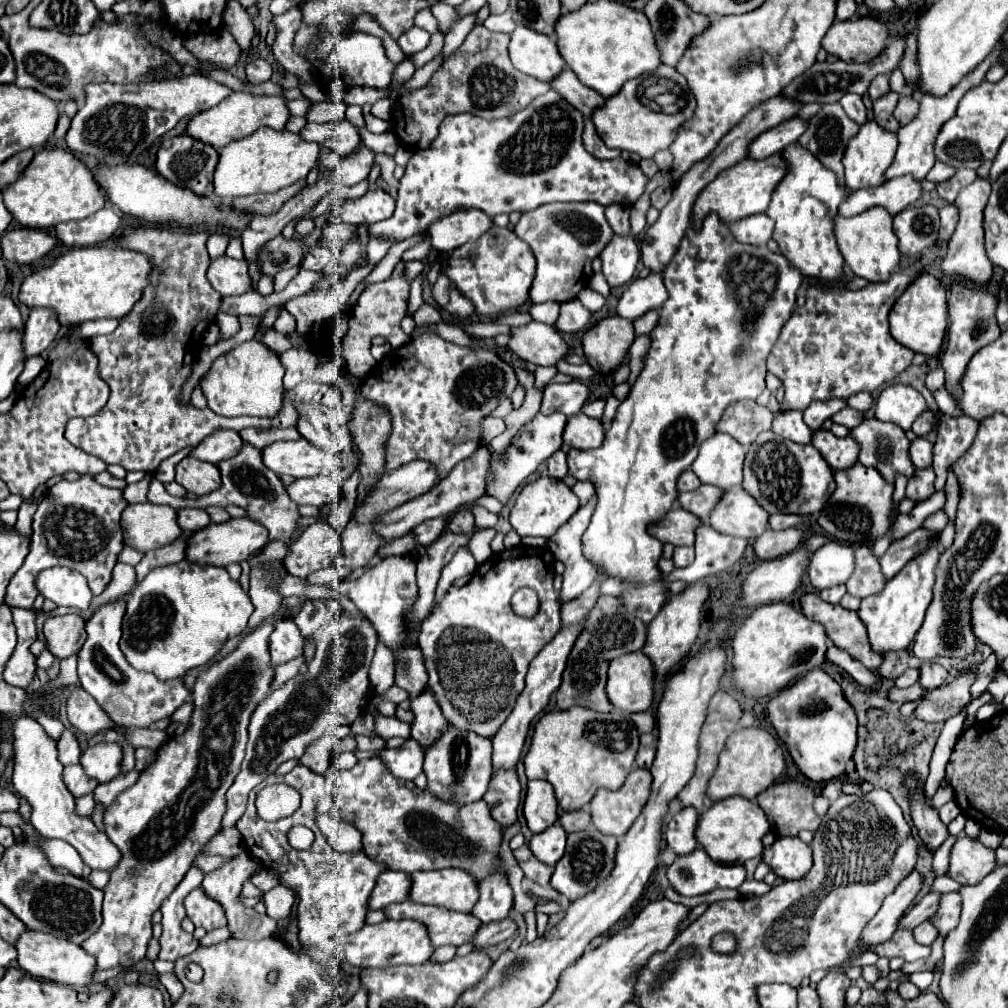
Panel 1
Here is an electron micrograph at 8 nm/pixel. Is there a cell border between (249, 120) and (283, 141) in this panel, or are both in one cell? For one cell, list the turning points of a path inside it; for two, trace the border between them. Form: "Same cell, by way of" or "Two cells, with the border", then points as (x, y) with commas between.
Two cells, with the border (219, 151), (236, 140), (250, 136), (250, 134), (253, 134), (262, 126), (267, 126), (277, 131), (285, 129)

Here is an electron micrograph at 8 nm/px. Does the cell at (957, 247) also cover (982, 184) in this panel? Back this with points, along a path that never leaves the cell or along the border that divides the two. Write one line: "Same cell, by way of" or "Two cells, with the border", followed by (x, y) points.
Same cell, by way of (971, 214)

